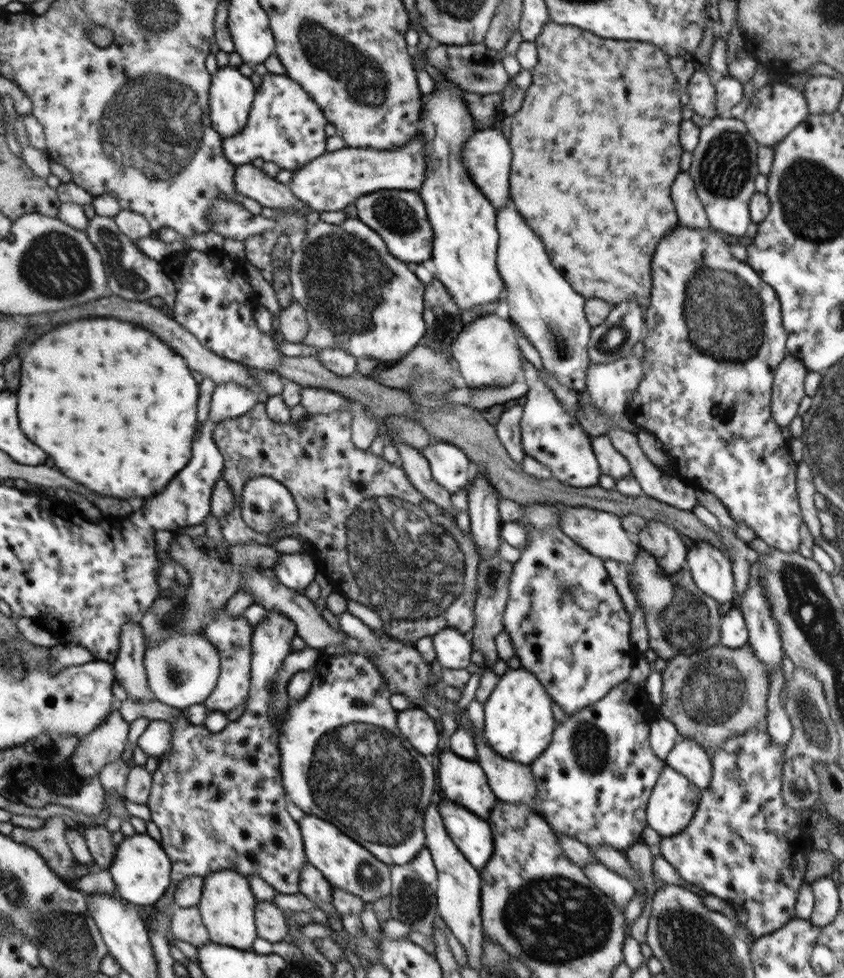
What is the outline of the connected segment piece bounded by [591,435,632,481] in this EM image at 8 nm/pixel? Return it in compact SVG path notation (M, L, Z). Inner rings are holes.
M607 435L592 438L591 445L602 475L610 476L616 481L622 477L632 477L630 462L627 462L626 458L614 448Z

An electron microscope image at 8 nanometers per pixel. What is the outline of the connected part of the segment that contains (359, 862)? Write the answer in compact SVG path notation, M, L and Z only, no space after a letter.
M306 815L298 822L306 855L306 860L315 866L324 878L340 890L360 897L365 903L374 902L391 894L391 868L366 847L344 834L335 824L321 818Z

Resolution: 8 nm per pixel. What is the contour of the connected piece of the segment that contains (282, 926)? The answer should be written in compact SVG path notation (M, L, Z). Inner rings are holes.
M258 901L257 938L279 943L288 936L288 926L281 909L270 901Z

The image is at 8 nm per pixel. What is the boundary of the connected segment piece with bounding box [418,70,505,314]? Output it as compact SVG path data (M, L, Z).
M438 71L433 91L423 97L426 103L424 104L424 118L420 119L418 126L421 136L423 136L427 164L422 181L423 185L419 188L418 193L425 202L429 223L432 225L433 247L430 258L436 266L436 278L446 287L448 294L458 305L462 314L470 309L482 310L488 303L498 300L504 292L505 282L497 269L497 246L499 243L499 232L496 226L497 210L485 197L485 194L482 194L480 188L475 185L474 179L463 163L463 146L475 133L473 117L466 108L463 90L453 83L446 73Z

